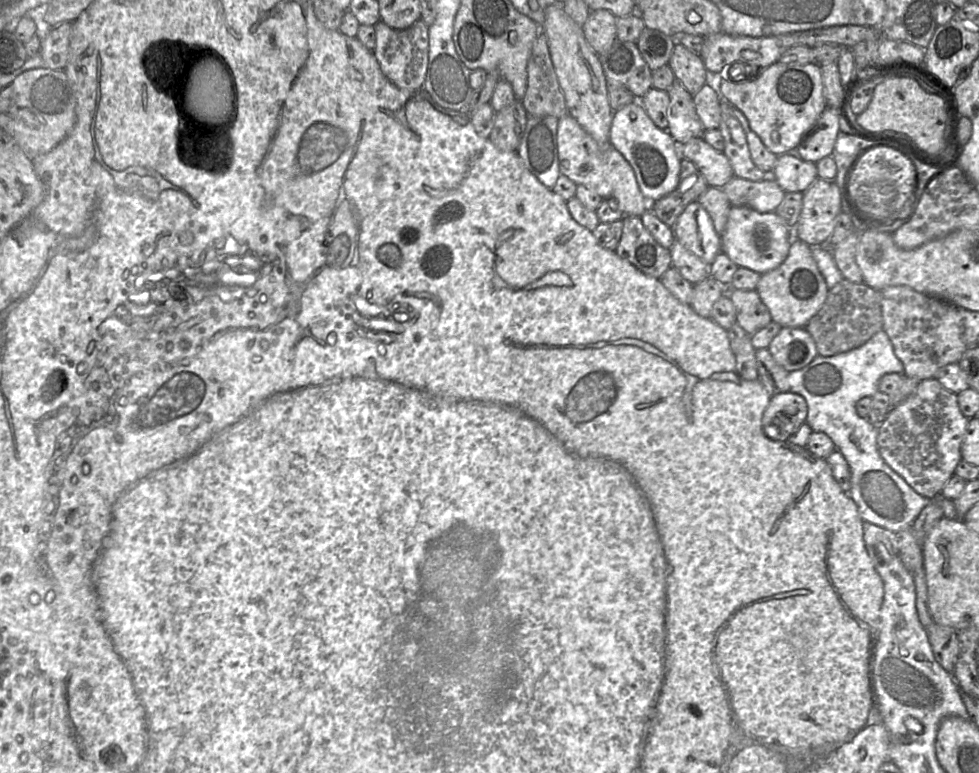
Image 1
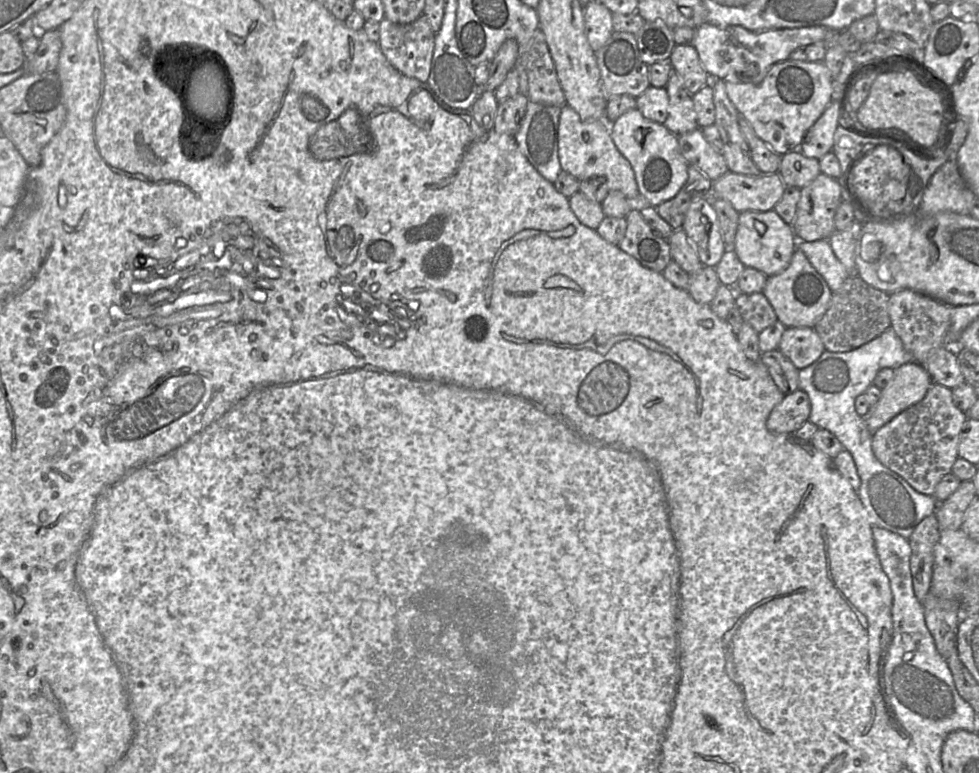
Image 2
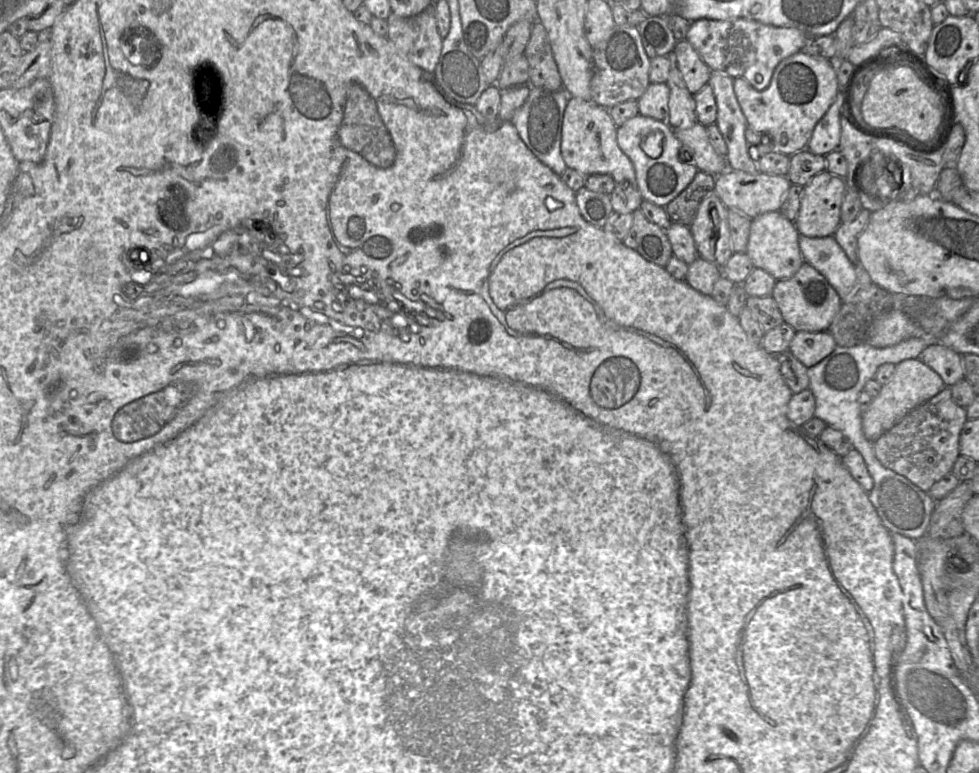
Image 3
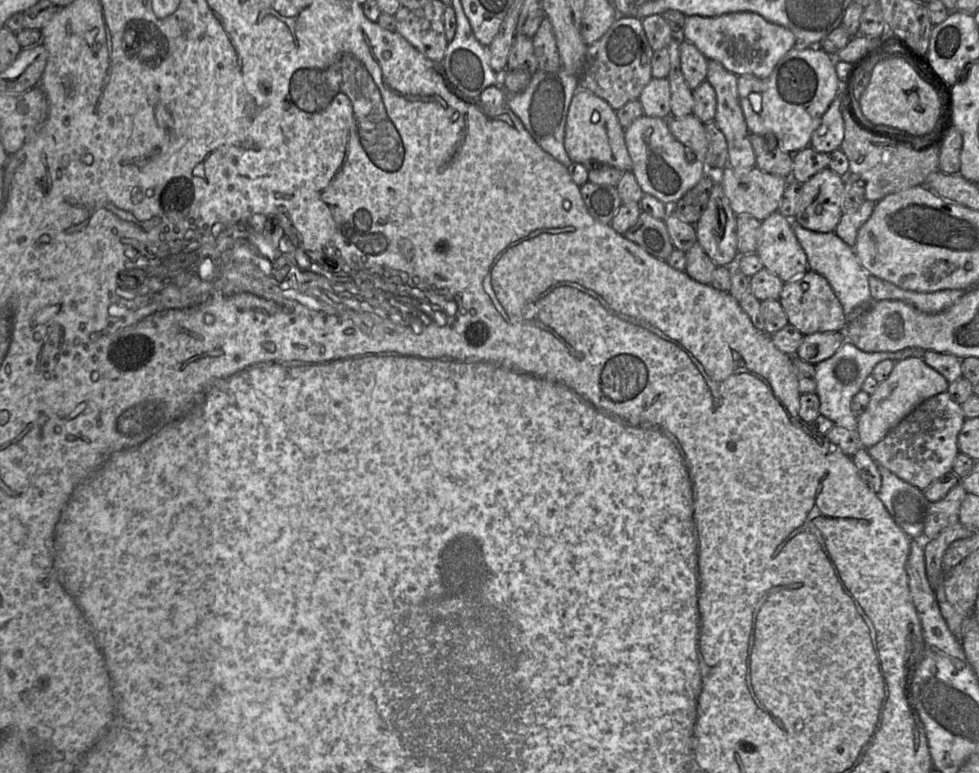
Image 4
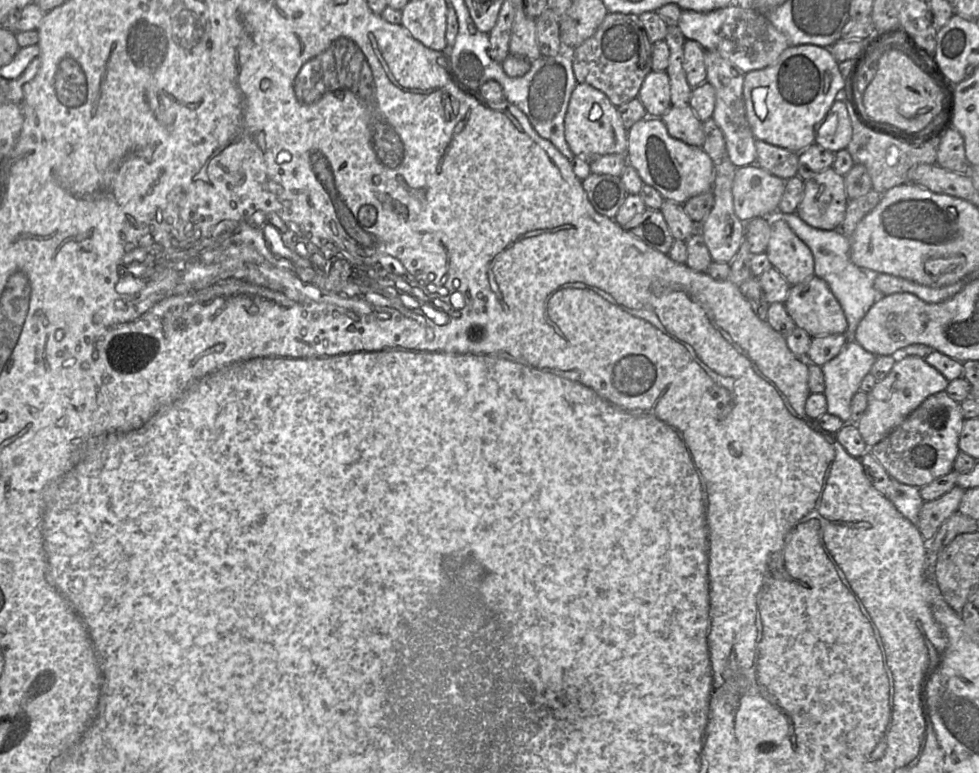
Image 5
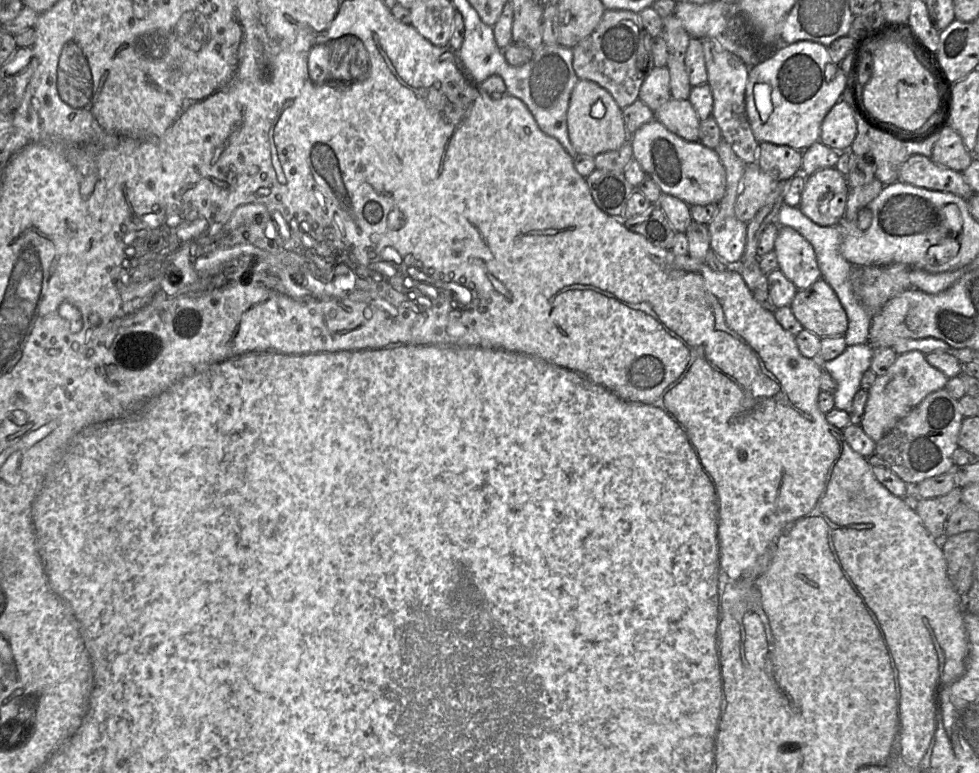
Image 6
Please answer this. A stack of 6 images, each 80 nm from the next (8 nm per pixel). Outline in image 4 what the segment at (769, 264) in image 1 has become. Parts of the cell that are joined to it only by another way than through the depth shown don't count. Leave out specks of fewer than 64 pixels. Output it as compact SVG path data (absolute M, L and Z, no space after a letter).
M778 211L761 221L755 253L763 268L776 275L782 282L789 282L808 269L807 258L792 229L792 219L787 219Z

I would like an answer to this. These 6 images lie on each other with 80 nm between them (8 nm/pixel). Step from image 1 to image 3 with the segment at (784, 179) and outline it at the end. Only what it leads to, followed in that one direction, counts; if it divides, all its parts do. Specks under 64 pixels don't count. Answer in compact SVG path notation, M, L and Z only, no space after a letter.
M805 149L797 151L789 157L789 168L786 177L791 184L805 186L812 177L825 170L825 157L813 154Z

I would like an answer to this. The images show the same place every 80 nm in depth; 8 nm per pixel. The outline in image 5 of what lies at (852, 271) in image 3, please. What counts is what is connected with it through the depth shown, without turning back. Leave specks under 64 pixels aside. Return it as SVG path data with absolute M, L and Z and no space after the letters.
M796 213L780 214L790 229L809 247L814 259L814 275L824 280L841 305L848 327L844 333L847 341L855 341L856 329L868 310L879 298L872 276L856 266L850 259L850 238L838 230L820 230L803 222Z

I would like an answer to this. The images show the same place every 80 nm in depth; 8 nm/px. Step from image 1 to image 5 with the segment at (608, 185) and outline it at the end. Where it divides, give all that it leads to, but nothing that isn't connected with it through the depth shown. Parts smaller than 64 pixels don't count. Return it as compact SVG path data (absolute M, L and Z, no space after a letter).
M577 83L565 116L565 139L575 156L591 157L627 153L627 130L617 108L600 90L585 83Z

